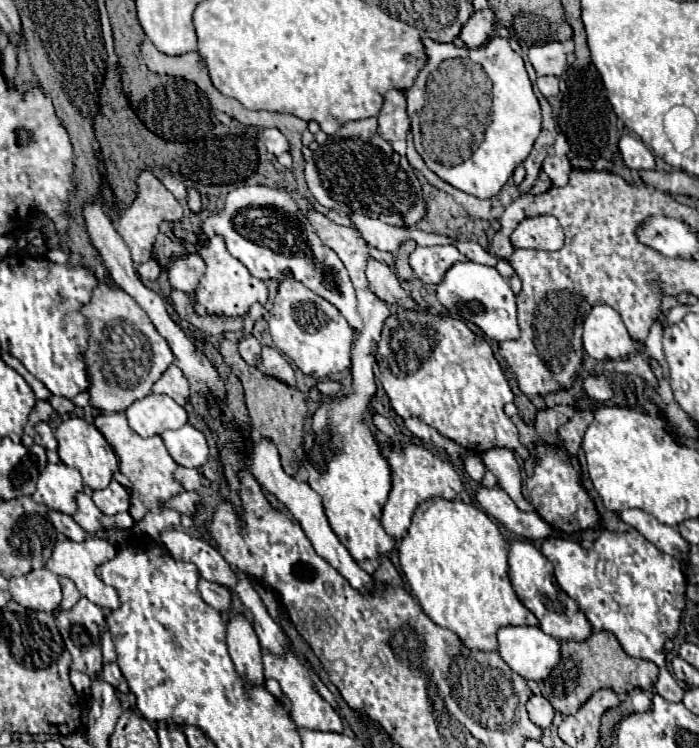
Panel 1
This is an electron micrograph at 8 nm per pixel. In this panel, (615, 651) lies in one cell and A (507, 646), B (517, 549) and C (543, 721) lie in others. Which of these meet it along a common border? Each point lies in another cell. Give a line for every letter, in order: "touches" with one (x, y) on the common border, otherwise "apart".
A: touches (556, 665)
B: touches (577, 641)
C: touches (549, 701)

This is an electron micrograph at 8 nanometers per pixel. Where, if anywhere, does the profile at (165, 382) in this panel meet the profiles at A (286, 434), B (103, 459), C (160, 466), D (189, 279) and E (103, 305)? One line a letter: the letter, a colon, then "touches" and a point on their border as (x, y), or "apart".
A: apart
B: apart
C: apart
D: apart
E: touches (160, 375)

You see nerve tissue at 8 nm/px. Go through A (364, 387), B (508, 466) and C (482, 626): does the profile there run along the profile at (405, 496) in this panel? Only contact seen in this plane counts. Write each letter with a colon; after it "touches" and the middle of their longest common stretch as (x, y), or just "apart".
A: touches (387, 496)
B: apart
C: touches (417, 508)

